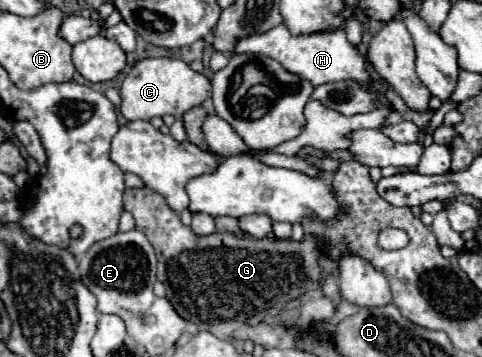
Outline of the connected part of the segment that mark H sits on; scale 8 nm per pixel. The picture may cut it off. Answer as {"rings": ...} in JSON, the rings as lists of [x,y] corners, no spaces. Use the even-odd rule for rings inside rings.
{"rings":[[[279,24],[277,28],[261,34],[261,36],[253,34],[249,38],[239,40],[235,52],[251,52],[251,54],[271,56],[273,60],[283,64],[283,68],[287,68],[289,72],[309,80],[313,86],[327,84],[327,82],[341,82],[341,80],[353,80],[355,84],[361,84],[361,86],[367,86],[373,82],[373,78],[367,70],[365,58],[361,56],[357,46],[353,46],[347,40],[345,30],[291,36],[289,30],[285,28],[285,24]]]}

